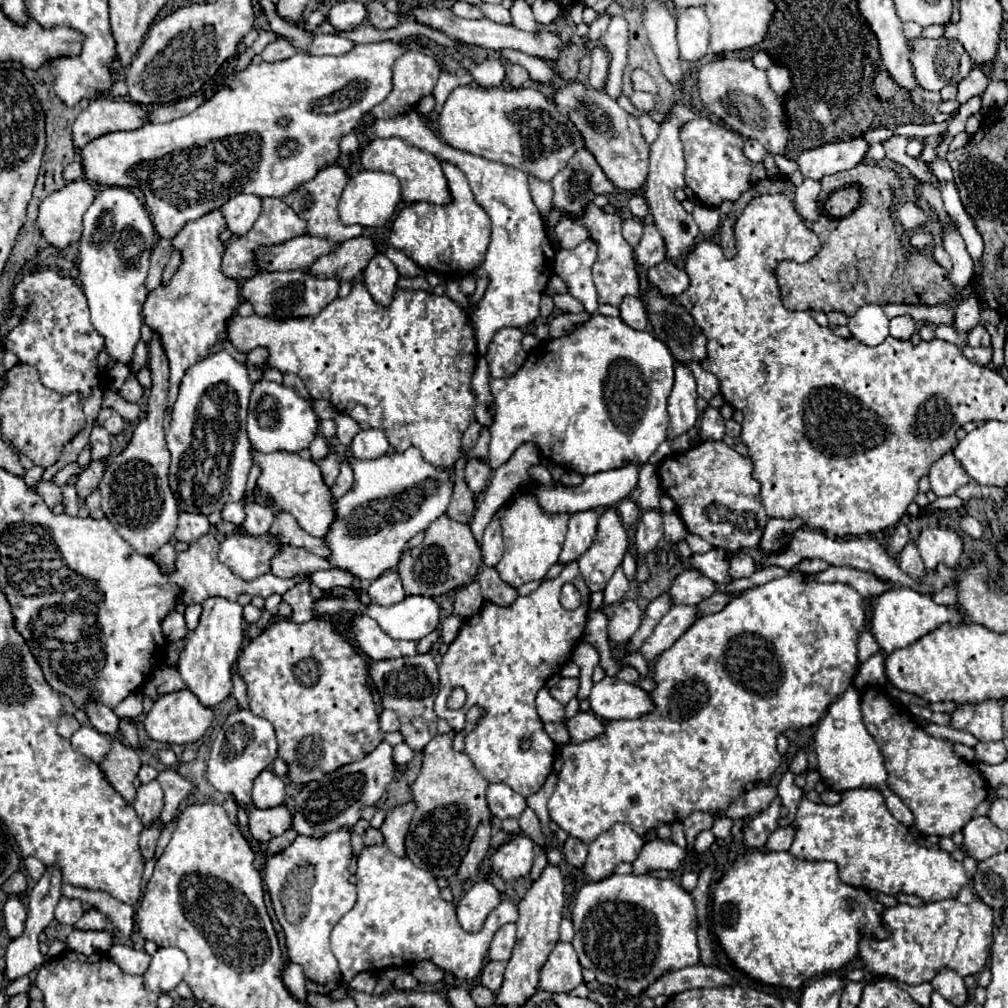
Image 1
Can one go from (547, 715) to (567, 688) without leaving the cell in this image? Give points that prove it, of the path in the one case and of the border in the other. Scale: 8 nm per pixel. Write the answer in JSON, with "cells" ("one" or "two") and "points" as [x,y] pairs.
{"cells":"two","points":[[549,689],[549,694],[551,694],[551,696],[553,696],[553,698],[555,698],[557,702],[560,702],[562,705],[564,705]]}

